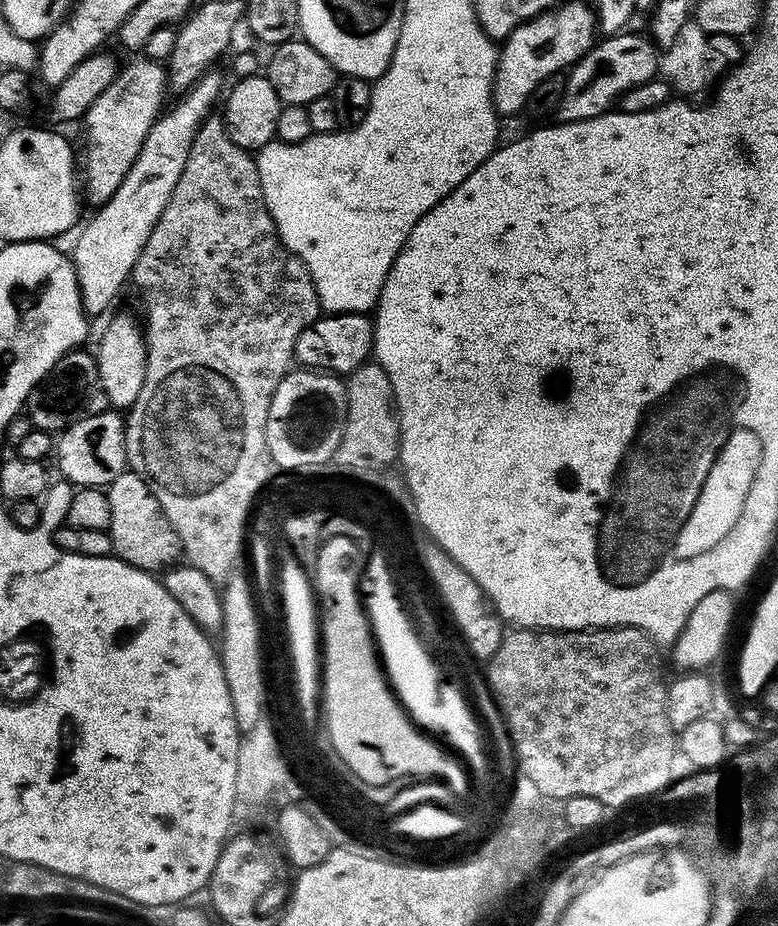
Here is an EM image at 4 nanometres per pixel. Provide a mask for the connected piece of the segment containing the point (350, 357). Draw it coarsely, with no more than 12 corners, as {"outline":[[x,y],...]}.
{"outline":[[321,314],[294,342],[301,369],[341,378],[369,363],[374,320]]}

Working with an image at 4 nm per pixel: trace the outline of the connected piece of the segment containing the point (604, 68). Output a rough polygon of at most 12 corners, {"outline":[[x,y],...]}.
{"outline":[[605,35],[567,69],[555,119],[601,116],[657,75],[658,49]]}

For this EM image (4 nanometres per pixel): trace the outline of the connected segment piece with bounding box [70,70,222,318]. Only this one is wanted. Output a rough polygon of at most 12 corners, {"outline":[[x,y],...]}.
{"outline":[[205,73],[157,116],[122,186],[75,233],[89,317],[129,283],[221,99]]}

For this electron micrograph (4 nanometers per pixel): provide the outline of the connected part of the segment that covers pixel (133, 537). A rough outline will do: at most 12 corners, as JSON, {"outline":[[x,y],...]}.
{"outline":[[144,478],[107,485],[116,559],[153,574],[182,556]]}

